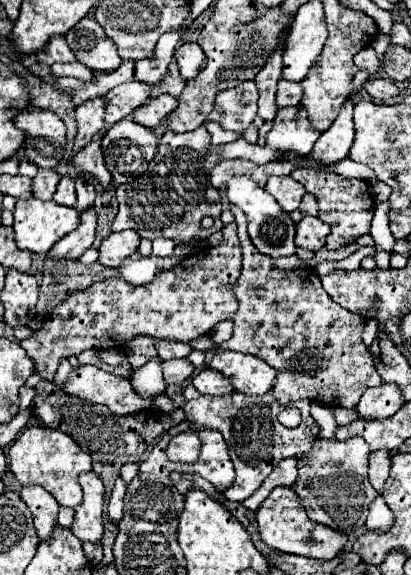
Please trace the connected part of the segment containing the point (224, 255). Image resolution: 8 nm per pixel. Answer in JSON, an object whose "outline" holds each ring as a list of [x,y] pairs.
{"outline":[[[228,223],[222,227],[222,243],[218,247],[182,259],[176,267],[158,273],[148,285],[136,287],[112,277],[72,293],[52,311],[42,327],[20,345],[34,359],[42,379],[53,381],[60,361],[84,349],[114,349],[136,335],[192,341],[198,335],[210,333],[218,321],[232,319],[236,311],[236,297],[232,295],[236,275],[240,275],[240,243],[236,223]]]}

